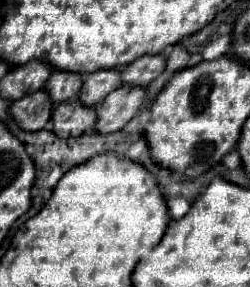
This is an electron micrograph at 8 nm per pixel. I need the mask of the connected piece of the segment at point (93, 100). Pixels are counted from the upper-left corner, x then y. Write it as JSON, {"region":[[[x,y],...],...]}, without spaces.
{"region":[[[97,70],[87,74],[83,80],[85,84],[79,90],[79,102],[93,108],[99,104],[99,100],[103,100],[103,96],[119,88],[119,70]]]}

